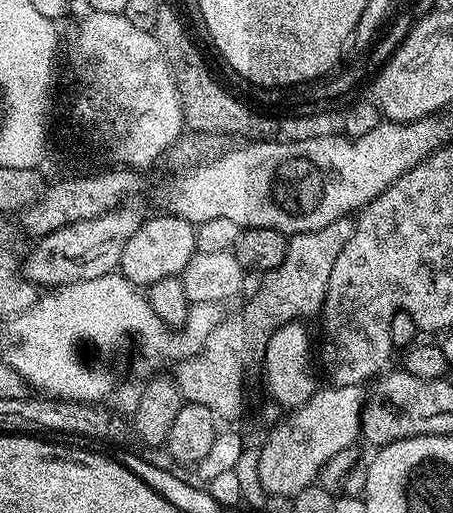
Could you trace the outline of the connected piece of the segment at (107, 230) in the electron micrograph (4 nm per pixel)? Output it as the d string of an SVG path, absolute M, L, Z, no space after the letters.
M126 201L99 217L75 221L63 229L55 229L55 233L40 236L34 242L37 244L30 249L25 259L23 274L30 283L42 288L45 286L45 289L79 281L95 281L95 277L112 275L121 266L123 245L127 245L131 233L135 233L135 229L139 229L146 218L146 212L141 212L133 201Z

